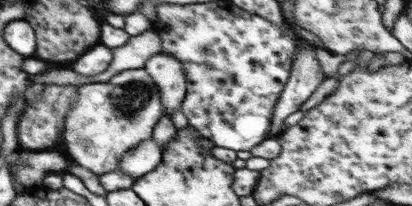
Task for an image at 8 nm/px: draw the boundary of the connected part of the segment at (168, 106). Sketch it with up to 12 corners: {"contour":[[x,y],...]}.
{"contour":[[151,56],[144,70],[158,85],[164,115],[186,96],[181,62]]}

